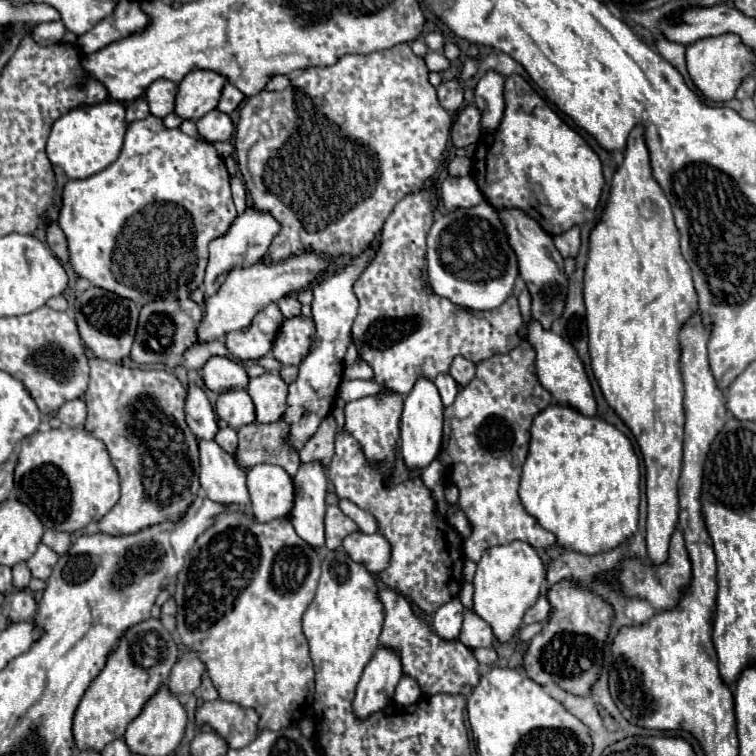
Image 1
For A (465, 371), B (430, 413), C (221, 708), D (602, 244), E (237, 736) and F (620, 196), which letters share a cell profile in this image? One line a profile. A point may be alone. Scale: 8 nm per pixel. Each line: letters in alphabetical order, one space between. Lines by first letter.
A
B
C E
D F

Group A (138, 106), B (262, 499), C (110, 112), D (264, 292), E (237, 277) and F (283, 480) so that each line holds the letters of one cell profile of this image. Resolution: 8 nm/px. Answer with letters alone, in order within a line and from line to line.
A
B F
C
D E

